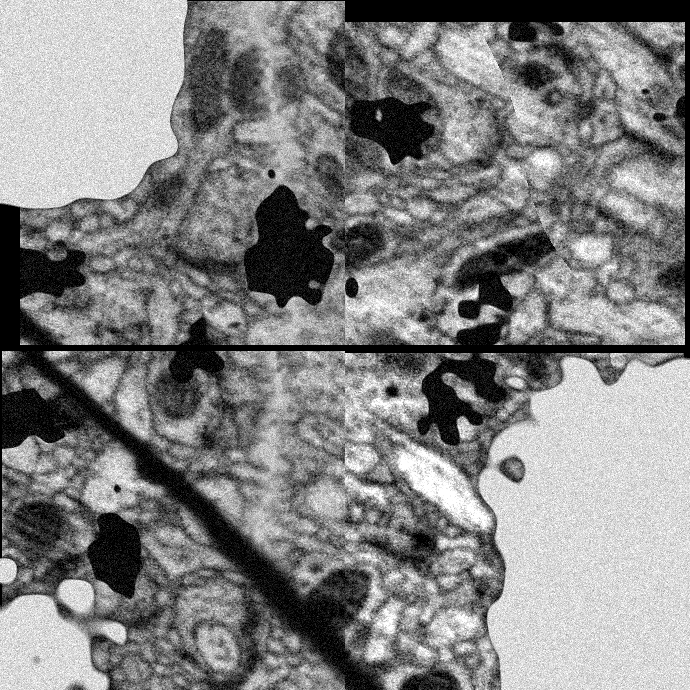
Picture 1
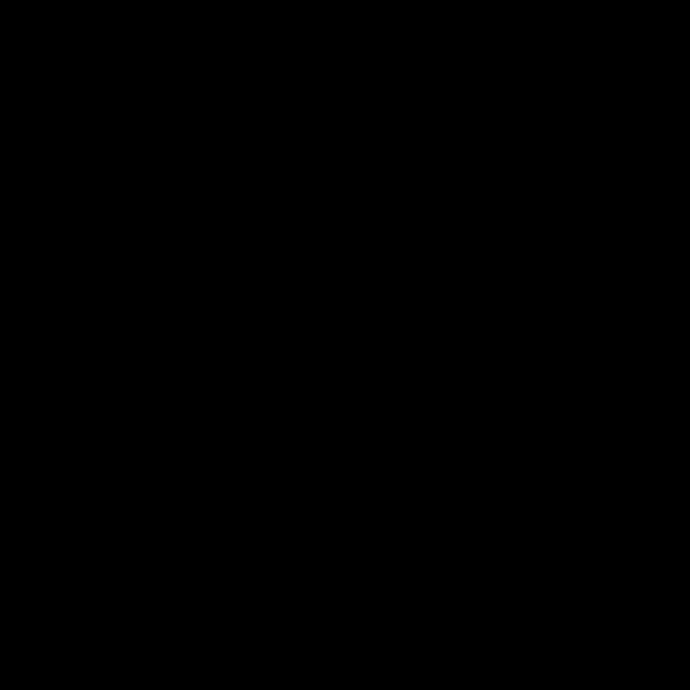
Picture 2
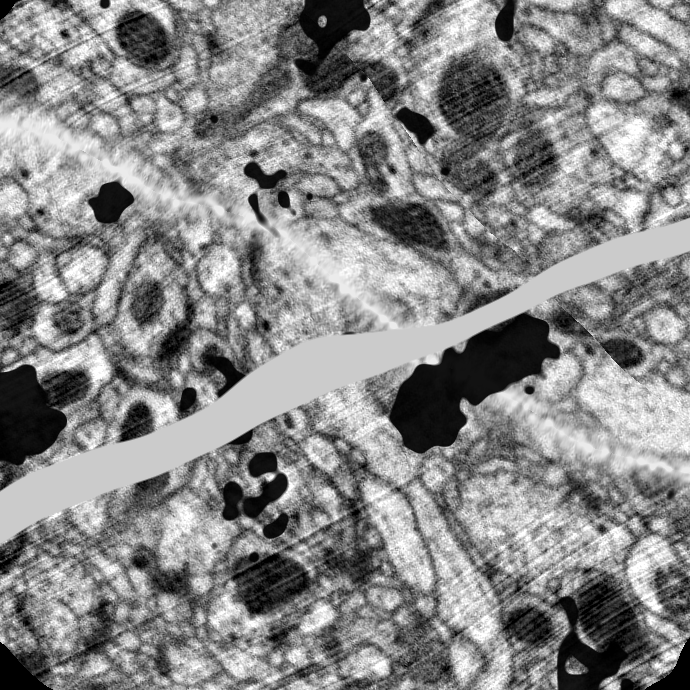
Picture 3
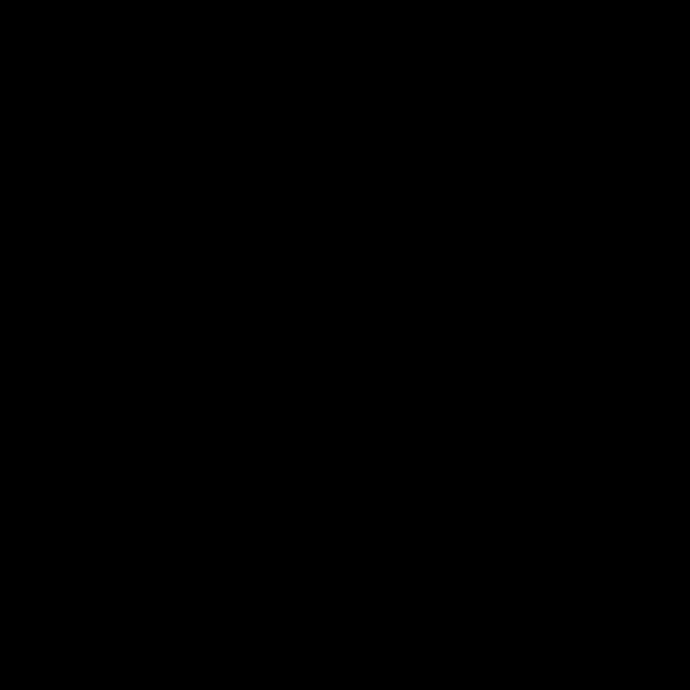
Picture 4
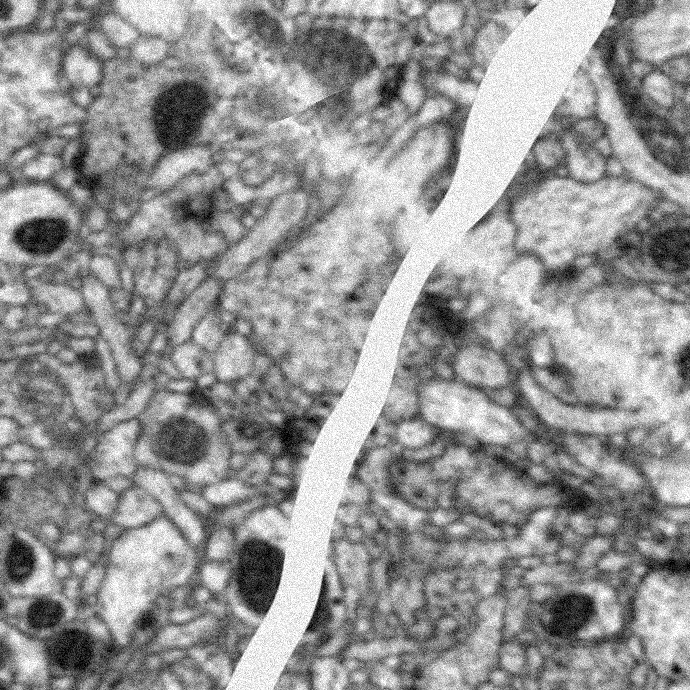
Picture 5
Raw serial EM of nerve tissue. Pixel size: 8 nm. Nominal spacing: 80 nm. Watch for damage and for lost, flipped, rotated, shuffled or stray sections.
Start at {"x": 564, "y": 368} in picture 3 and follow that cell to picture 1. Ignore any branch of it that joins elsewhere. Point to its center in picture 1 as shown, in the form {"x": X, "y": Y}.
{"x": 529, "y": 317}

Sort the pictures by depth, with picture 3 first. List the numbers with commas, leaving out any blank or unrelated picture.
3, 1, 5

